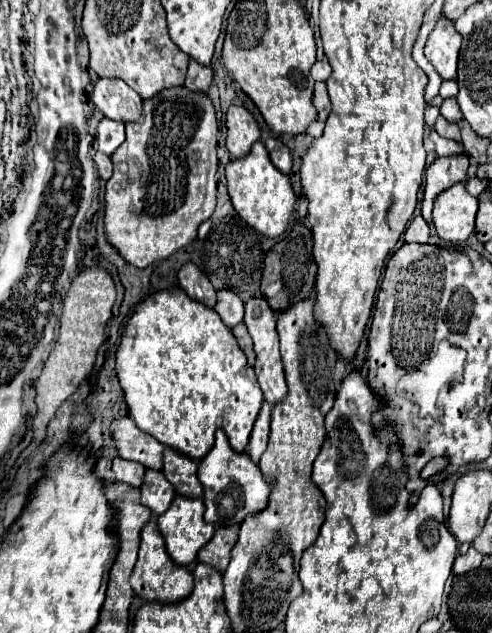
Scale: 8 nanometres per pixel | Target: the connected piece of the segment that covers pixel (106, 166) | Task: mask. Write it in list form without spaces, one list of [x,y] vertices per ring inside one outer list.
[[[96,152],[94,154],[94,162],[98,166],[98,174],[102,180],[108,180],[112,176],[112,162],[110,162],[110,156],[102,154],[102,152]]]

